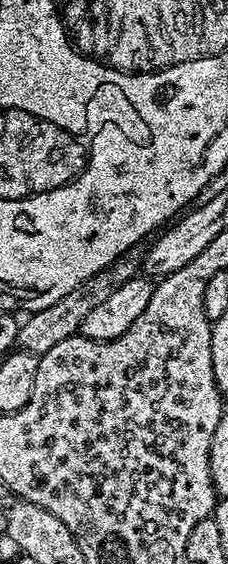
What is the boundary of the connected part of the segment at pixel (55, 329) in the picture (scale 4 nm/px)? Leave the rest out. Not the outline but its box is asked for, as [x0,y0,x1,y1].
[17,247,142,356]

